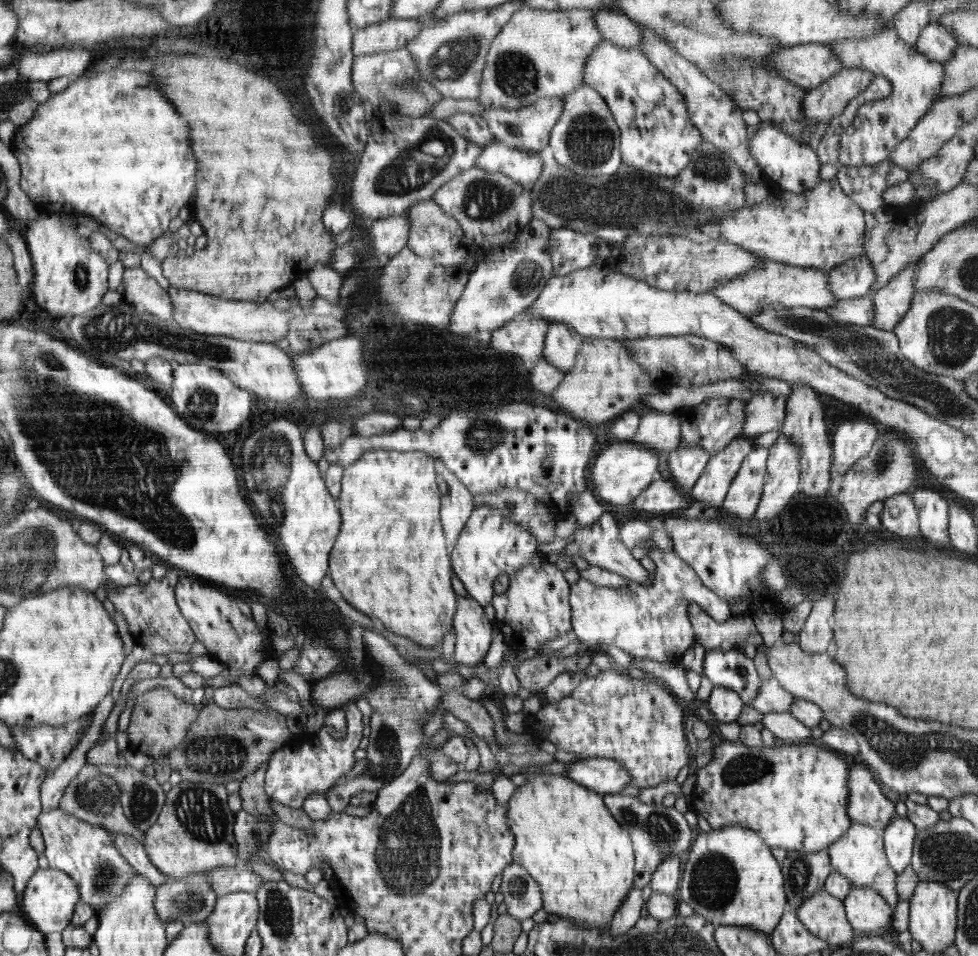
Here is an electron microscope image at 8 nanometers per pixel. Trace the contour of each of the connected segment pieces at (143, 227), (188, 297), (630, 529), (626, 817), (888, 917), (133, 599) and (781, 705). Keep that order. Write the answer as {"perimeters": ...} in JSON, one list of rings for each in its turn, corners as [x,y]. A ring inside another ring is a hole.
{"perimeters":[[[[87,69],[80,78],[74,78],[68,87],[58,93],[52,93],[50,98],[44,103],[37,106],[35,113],[30,121],[15,132],[14,138],[10,144],[10,148],[16,156],[21,169],[20,187],[28,196],[33,205],[38,208],[40,214],[54,213],[56,215],[78,215],[90,216],[96,219],[102,226],[107,226],[112,232],[123,236],[139,246],[148,246],[156,241],[156,238],[162,237],[168,231],[168,222],[172,218],[178,216],[178,212],[182,207],[186,207],[188,200],[194,194],[194,180],[196,176],[196,158],[190,150],[190,142],[188,142],[188,124],[186,120],[170,106],[170,102],[158,92],[156,84],[152,82],[152,74],[150,72],[137,70],[116,70],[94,71],[90,74]]],[[[306,276],[293,284],[296,298],[299,303],[287,312],[280,312],[273,306],[273,302],[249,303],[223,299],[216,295],[204,294],[198,291],[170,288],[170,300],[172,300],[172,322],[181,328],[196,331],[198,334],[220,335],[228,338],[243,339],[250,342],[273,343],[288,336],[291,320],[297,314],[306,315],[310,312],[309,304],[318,297],[311,282]]],[[[625,522],[618,531],[620,531],[620,540],[626,545],[626,548],[632,549],[640,544],[648,548],[648,558],[656,565],[654,584],[642,585],[634,580],[628,580],[626,586],[609,588],[593,585],[584,578],[578,579],[572,585],[571,590],[572,626],[575,626],[573,631],[581,644],[586,644],[590,648],[606,643],[622,649],[636,660],[649,660],[663,665],[680,662],[683,655],[697,642],[692,628],[694,619],[688,614],[690,601],[698,603],[708,613],[708,616],[721,623],[733,617],[728,602],[704,586],[699,574],[696,574],[696,571],[686,561],[678,557],[674,550],[664,552],[658,545],[654,545],[650,539],[654,534],[654,528],[648,523]]],[[[618,793],[606,794],[604,803],[610,808],[614,817],[628,830],[631,831],[632,842],[635,843],[636,851],[636,886],[642,889],[651,882],[652,874],[666,856],[674,854],[680,856],[686,852],[692,844],[692,830],[686,824],[684,816],[674,807],[666,808],[663,805],[648,805],[639,802],[638,798],[632,796],[622,796]]],[[[852,886],[843,903],[846,918],[856,932],[876,936],[878,930],[892,928],[892,909],[874,889]]],[[[169,571],[160,579],[152,578],[148,583],[136,582],[126,587],[108,580],[105,582],[108,600],[128,622],[128,630],[135,644],[150,649],[154,655],[187,655],[192,650],[192,644],[197,640],[191,623],[180,614],[176,606],[176,582],[178,576]]],[[[774,676],[770,679],[764,679],[759,696],[752,702],[750,706],[766,715],[768,712],[788,712],[794,704],[795,697],[784,690]]]]}

